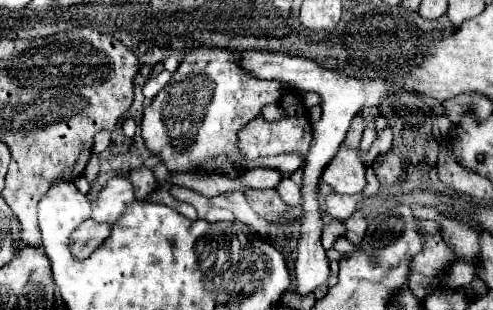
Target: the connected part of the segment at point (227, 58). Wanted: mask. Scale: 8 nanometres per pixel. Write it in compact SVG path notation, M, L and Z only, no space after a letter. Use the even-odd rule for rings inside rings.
M201 47L191 49L179 69L171 75L171 81L157 93L153 103L145 107L143 115L143 139L149 151L159 155L163 159L163 165L173 173L197 173L197 175L217 175L203 171L203 163L213 161L217 157L229 157L229 161L249 167L271 167L281 171L283 175L293 173L303 165L303 159L299 155L277 155L271 159L259 159L259 161L245 161L237 149L237 131L251 119L261 115L261 107L267 103L277 103L283 95L283 85L277 81L261 81L255 77L245 75L239 69L239 55L229 49L219 47Z

